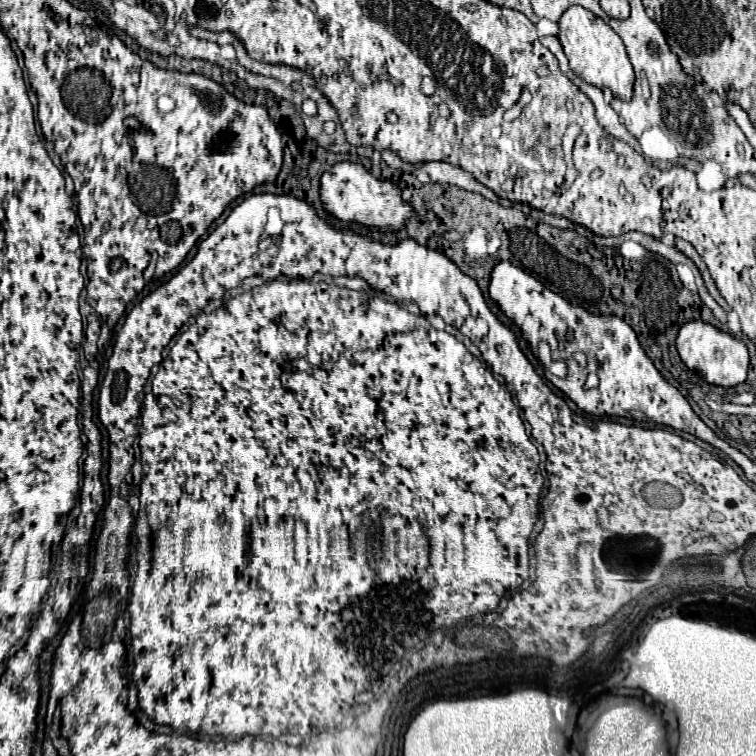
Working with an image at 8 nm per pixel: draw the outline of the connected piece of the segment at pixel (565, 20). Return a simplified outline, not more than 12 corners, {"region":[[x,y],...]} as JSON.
{"region":[[584,7],[560,19],[578,77],[632,99],[634,69],[618,33]]}

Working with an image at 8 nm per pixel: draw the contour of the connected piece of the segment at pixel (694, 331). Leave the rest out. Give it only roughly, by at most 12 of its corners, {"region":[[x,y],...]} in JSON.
{"region":[[704,321],[680,327],[676,347],[710,385],[746,381],[748,347]]}

